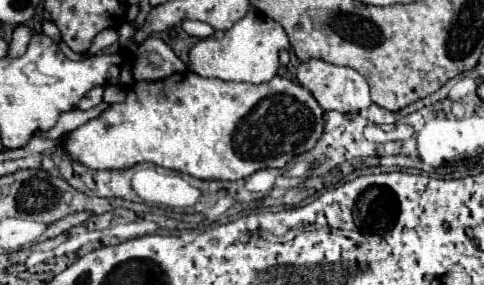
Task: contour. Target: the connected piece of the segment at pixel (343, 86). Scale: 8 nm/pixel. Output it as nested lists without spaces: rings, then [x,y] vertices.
[[[309,59],[297,67],[297,79],[305,89],[313,93],[323,109],[335,109],[339,113],[363,113],[371,105],[367,81],[351,67],[339,67],[323,59]]]

